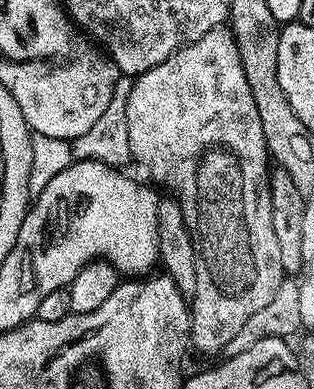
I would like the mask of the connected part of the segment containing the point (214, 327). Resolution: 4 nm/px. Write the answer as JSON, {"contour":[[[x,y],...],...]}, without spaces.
{"contour":[[[220,27],[209,31],[209,35],[201,35],[193,43],[183,46],[169,59],[157,63],[149,71],[138,74],[135,81],[130,83],[127,90],[127,102],[125,103],[126,118],[129,129],[129,147],[134,164],[144,164],[149,167],[152,182],[156,186],[168,185],[175,192],[184,212],[185,223],[192,235],[192,243],[195,245],[196,255],[196,291],[190,298],[189,308],[191,311],[191,345],[199,348],[203,353],[222,354],[227,344],[245,327],[249,315],[257,315],[277,295],[277,287],[285,279],[281,267],[281,250],[277,248],[277,231],[273,231],[273,207],[271,206],[271,179],[269,176],[269,154],[265,143],[265,131],[261,131],[261,115],[257,115],[257,103],[253,103],[253,95],[249,91],[249,79],[245,77],[245,67],[241,67],[241,55],[237,51],[235,36],[231,34],[230,28]]]}

